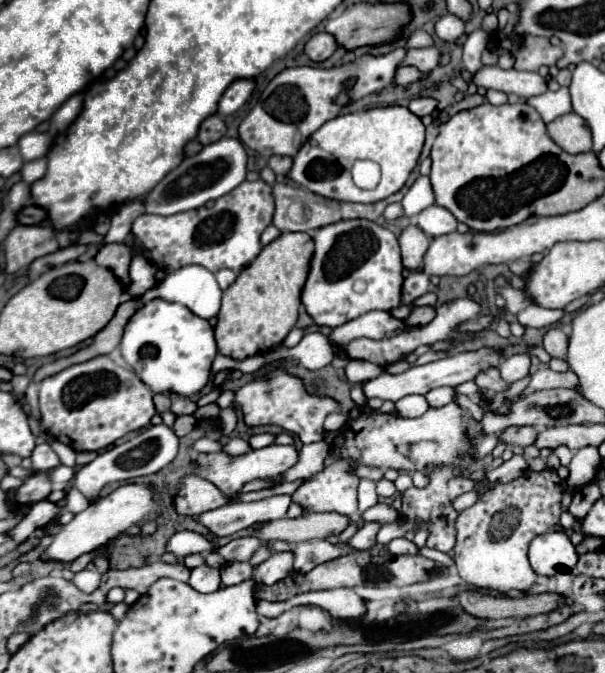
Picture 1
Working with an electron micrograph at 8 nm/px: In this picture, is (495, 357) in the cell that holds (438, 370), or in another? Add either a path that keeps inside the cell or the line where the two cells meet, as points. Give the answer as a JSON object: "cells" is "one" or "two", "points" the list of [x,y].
{"cells":"one","points":[[466,364]]}

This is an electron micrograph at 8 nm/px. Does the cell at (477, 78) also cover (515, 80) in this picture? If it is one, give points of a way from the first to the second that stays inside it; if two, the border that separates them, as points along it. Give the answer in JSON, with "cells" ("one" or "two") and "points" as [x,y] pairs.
{"cells":"one","points":[[496,78]]}

